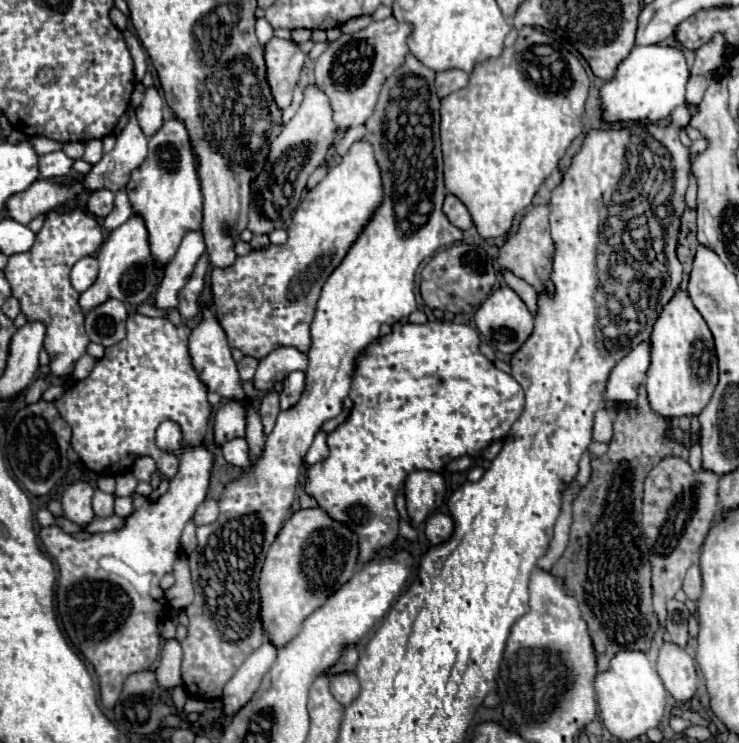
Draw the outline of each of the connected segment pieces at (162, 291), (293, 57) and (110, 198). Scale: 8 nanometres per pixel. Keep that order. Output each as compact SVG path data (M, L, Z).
M188 230L176 256L168 262L162 284L156 294L156 308L176 308L178 292L184 288L200 256L206 252L202 230Z
M272 38L266 46L266 80L274 96L274 102L280 110L288 108L292 102L292 90L298 84L304 58L306 54L298 50L292 40Z
M106 188L94 190L94 192L90 192L90 198L88 198L86 206L88 206L88 212L92 212L96 218L108 216L114 208L114 194Z

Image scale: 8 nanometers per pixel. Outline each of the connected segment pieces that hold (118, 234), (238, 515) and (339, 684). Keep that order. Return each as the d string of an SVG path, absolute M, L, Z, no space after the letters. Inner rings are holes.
M132 214L124 224L114 228L100 246L96 258L100 264L100 274L96 282L80 296L80 306L84 312L88 312L92 306L98 306L100 302L106 302L108 298L118 298L126 304L138 306L146 302L158 286L158 268L150 252L144 218L140 214Z
M412 54L406 56L406 64L400 66L402 70L396 70L392 74L392 78L388 78L388 82L384 84L382 92L380 92L380 102L376 106L376 112L368 118L366 122L366 128L368 128L368 134L364 136L372 146L374 146L374 152L376 152L376 160L380 162L380 166L384 168L384 194L386 194L386 200L384 204L380 206L380 210L376 212L376 218L372 218L372 222L368 224L368 230L364 230L364 234L356 240L356 246L352 246L352 250L348 252L348 258L344 258L344 262L330 274L328 282L324 284L322 288L322 294L320 294L320 300L318 300L318 306L316 306L316 316L314 316L314 322L312 322L312 346L308 350L308 370L306 370L306 388L304 388L304 394L300 398L300 402L288 410L282 410L278 414L278 420L276 420L276 426L272 430L272 434L268 434L266 438L266 444L262 448L262 454L250 464L250 468L246 468L238 478L234 478L230 484L226 484L226 488L222 490L222 496L220 496L220 516L216 522L208 524L208 526L200 526L196 530L198 534L198 548L188 556L190 560L190 574L192 574L192 584L194 584L194 602L186 608L188 612L188 636L182 640L182 648L184 648L184 664L182 664L182 682L184 682L184 688L188 690L188 694L194 694L196 698L200 700L212 700L212 698L220 698L222 696L222 688L224 684L228 682L228 678L232 678L232 674L240 668L240 664L244 662L244 658L248 654L252 654L252 650L256 650L262 642L264 642L264 632L262 632L262 622L260 622L260 600L258 600L258 574L262 570L262 564L264 564L264 558L266 558L266 552L270 548L270 544L276 540L276 534L280 532L282 528L282 522L286 520L290 508L292 508L292 502L294 502L294 494L296 494L296 484L298 484L298 472L300 472L300 466L304 462L304 456L314 440L314 436L320 432L322 424L334 416L338 416L342 412L342 402L344 398L348 396L350 392L350 384L352 384L352 376L354 376L354 370L356 370L356 360L364 354L364 350L378 338L378 332L380 332L380 326L382 324L394 324L398 322L400 318L406 318L410 316L418 304L416 304L416 296L414 296L414 278L416 278L416 270L418 266L434 256L434 252L442 246L450 246L454 242L460 242L462 240L462 230L456 228L454 224L450 224L450 220L444 216L442 212L442 202L444 202L444 196L446 196L446 190L444 190L444 180L442 180L442 152L440 152L440 134L438 134L438 124L440 124L440 98L436 96L436 88L434 88L434 76L436 72L426 68L418 58L414 58Z
M344 672L332 680L332 696L342 706L348 706L358 696L358 692L360 692L360 682L358 682L356 674L352 674L352 672Z

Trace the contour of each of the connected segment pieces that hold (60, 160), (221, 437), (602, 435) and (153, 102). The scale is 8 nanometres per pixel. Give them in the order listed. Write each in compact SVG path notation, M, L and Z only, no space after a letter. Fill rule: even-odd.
M62 150L58 152L50 152L46 156L40 158L40 176L42 178L58 178L58 176L66 176L72 168L74 160L68 158Z
M228 400L216 410L214 434L216 442L224 444L228 438L238 438L246 434L246 404L240 400Z
M600 410L594 422L594 440L596 442L610 442L612 438L612 416L606 414L608 410Z
M154 86L144 90L144 98L140 108L136 110L136 116L146 136L152 136L162 126L162 98Z

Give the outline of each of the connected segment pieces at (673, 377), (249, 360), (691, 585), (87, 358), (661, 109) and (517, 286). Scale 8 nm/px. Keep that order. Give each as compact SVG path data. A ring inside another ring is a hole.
M682 288L670 298L658 316L650 336L650 366L646 372L646 390L652 410L672 416L700 414L718 384L718 360L714 350L714 338L694 308L688 292Z
M244 356L244 358L238 362L238 372L240 372L240 378L242 378L244 382L252 380L252 378L254 378L254 372L256 372L256 366L258 366L258 358Z
M694 564L688 570L688 574L684 578L684 592L686 592L686 596L692 602L696 602L700 598L700 592L702 592L702 576L700 576L700 566L698 564Z
M84 354L78 362L76 362L76 366L74 366L74 372L72 372L72 376L76 378L76 380L84 380L90 372L92 372L92 368L94 368L94 364L96 364L98 360L94 358L94 356L90 356L90 354Z
M662 44L634 46L628 58L618 66L618 74L610 82L606 82L600 90L602 106L604 106L604 120L608 122L618 122L618 120L658 122L658 120L668 118L676 106L684 104L688 76L690 76L690 70L686 66L682 48L662 46Z
M502 270L502 276L504 276L504 282L524 300L524 304L530 308L530 312L536 312L536 292L534 292L534 288L528 282L524 282L522 278L514 276L510 270Z

